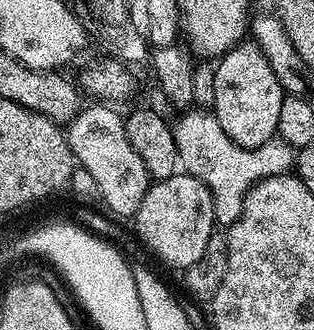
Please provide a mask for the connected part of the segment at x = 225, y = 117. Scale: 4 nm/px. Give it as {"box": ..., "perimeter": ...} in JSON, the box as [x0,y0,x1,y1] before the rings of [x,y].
{"box":[213,42,285,148],"perimeter":[[[240,42],[224,56],[218,57],[214,69],[213,111],[217,122],[221,122],[221,130],[225,130],[225,134],[229,134],[229,138],[233,138],[233,142],[237,142],[237,146],[242,148],[256,148],[276,139],[277,118],[281,115],[281,102],[285,93],[281,82],[277,82],[277,74],[273,74],[273,69],[269,66],[263,51],[253,42]]]}

